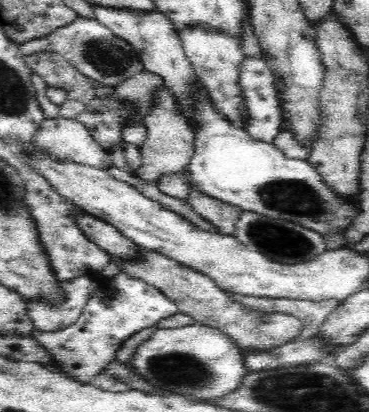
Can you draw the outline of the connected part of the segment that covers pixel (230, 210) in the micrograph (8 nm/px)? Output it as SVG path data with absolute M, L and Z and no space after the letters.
M187 164L187 167L181 168L181 171L178 172L184 186L186 186L186 201L193 207L195 212L217 226L218 231L232 234L241 209L197 188L193 177L191 177L192 173L189 166L190 164Z

